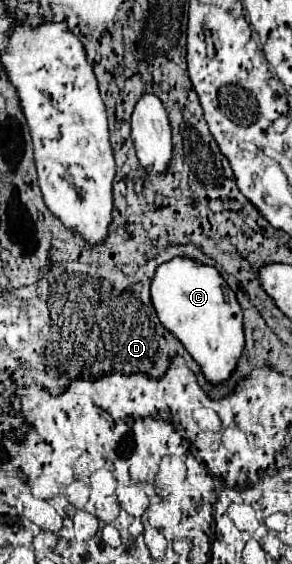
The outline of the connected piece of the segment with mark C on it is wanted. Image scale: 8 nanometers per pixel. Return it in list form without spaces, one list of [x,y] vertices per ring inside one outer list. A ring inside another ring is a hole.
[[[172,257],[170,261],[164,261],[156,267],[154,279],[150,283],[150,295],[152,295],[152,303],[158,313],[160,323],[182,341],[188,353],[202,367],[206,379],[210,383],[226,381],[232,369],[236,367],[236,361],[244,349],[244,327],[242,327],[242,309],[236,301],[236,295],[226,285],[218,269],[214,265],[204,265],[190,257]]]

